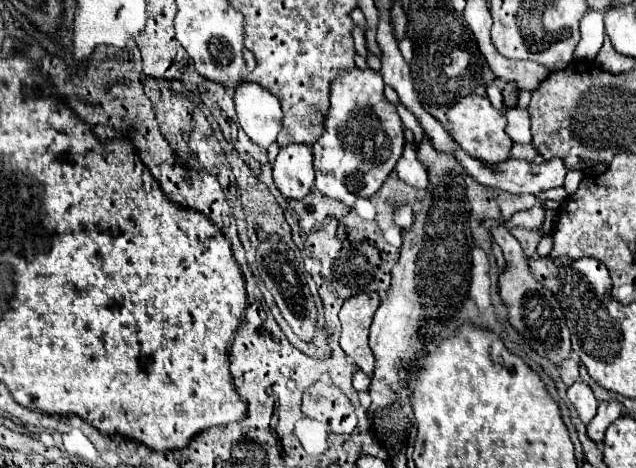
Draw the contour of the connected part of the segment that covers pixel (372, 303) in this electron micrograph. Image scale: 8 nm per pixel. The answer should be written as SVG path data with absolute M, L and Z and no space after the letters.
M360 293L354 297L348 297L340 309L340 323L342 323L342 335L340 335L340 347L352 361L366 373L372 375L374 371L374 353L368 345L368 333L372 325L372 317L378 309L378 295Z

